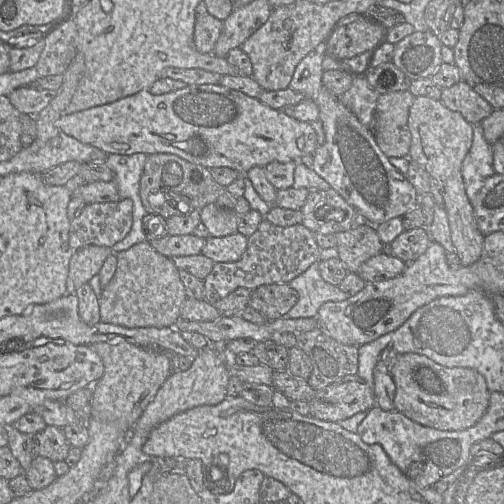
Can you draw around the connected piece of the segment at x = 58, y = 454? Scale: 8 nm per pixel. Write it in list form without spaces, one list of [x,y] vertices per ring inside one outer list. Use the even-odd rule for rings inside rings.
[[[47,425],[42,431],[30,435],[33,452],[52,462],[65,461],[71,445],[63,429]]]

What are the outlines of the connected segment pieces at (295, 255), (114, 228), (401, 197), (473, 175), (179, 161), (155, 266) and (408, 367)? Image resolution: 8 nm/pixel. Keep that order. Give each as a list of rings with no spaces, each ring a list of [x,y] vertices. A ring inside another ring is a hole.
[[[264,218],[258,229],[248,237],[247,248],[236,262],[215,263],[204,279],[204,300],[214,304],[237,288],[255,290],[262,285],[289,283],[320,259],[315,233],[302,223],[289,227],[277,226]]]
[[[131,199],[86,204],[81,214],[71,221],[69,243],[74,251],[89,245],[111,248],[127,236],[132,224]]]
[[[323,46],[306,55],[296,66],[290,89],[305,95],[319,108],[325,140],[313,155],[313,170],[337,191],[351,206],[358,210],[368,224],[377,226],[415,209],[418,193],[412,184],[390,162],[379,148],[372,129],[362,125],[357,117],[327,90],[322,77]]]
[[[481,123],[473,125],[472,144],[462,162],[461,173],[465,192],[471,203],[475,201],[485,180],[496,173],[493,167],[492,146],[484,137]]]
[[[155,153],[147,155],[147,160],[140,179],[140,198],[149,214],[157,214],[165,219],[181,215],[181,207],[167,193],[170,188],[174,193],[185,198],[185,203],[191,203],[194,209],[201,210],[204,206],[215,203],[224,189],[212,177],[210,169],[191,163],[175,154]]]
[[[148,240],[116,253],[116,257],[115,274],[99,296],[101,321],[127,328],[174,327],[187,294],[173,261],[157,252]]]
[[[406,353],[398,355],[391,376],[396,386],[395,410],[426,427],[443,431],[465,430],[475,425],[489,406],[486,380],[471,368],[448,368],[426,356]]]

